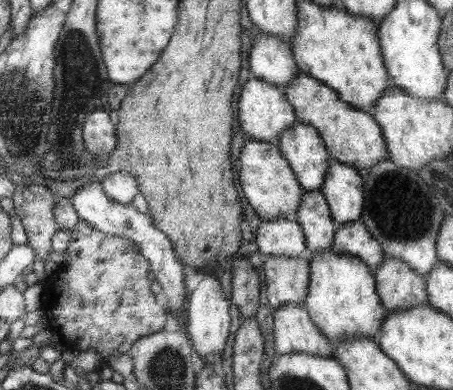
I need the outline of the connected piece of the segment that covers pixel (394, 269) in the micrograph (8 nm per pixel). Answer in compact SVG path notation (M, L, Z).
M383 258L379 268L375 269L374 278L377 279L377 294L381 295L382 306L391 313L429 302L424 276L400 258Z

